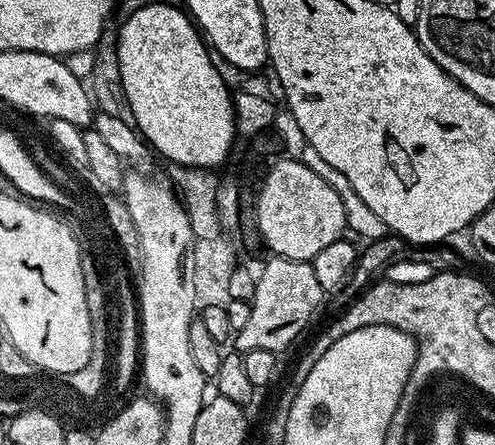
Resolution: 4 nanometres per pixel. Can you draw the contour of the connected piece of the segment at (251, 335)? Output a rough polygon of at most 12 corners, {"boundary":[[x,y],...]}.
{"boundary":[[269,259],[239,353],[281,353],[324,297],[311,263]]}

